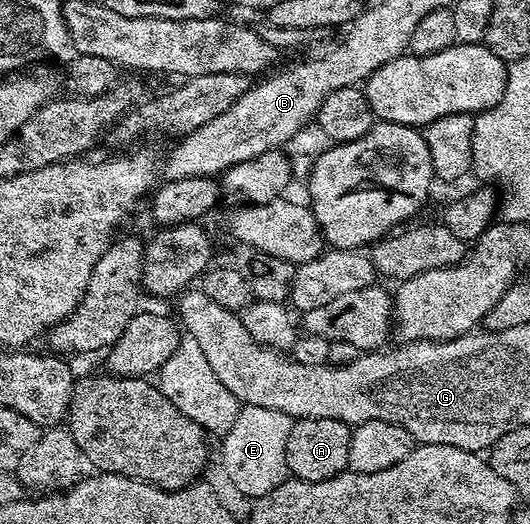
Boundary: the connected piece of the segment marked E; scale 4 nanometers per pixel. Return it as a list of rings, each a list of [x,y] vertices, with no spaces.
[[[240,405],[239,415],[233,428],[221,438],[223,444],[223,474],[231,486],[248,500],[254,500],[273,492],[273,488],[288,481],[289,471],[285,460],[285,444],[293,419],[285,412],[273,408]]]

